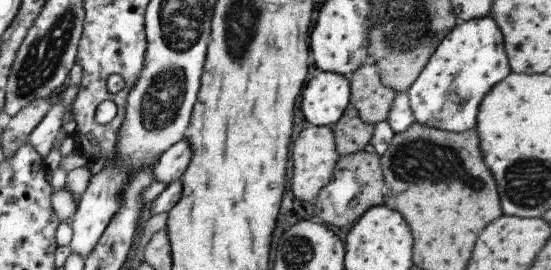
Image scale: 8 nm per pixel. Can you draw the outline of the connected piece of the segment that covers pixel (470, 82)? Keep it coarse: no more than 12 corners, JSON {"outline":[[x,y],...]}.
{"outline":[[490,16],[458,21],[406,92],[417,123],[474,129],[510,71]]}

